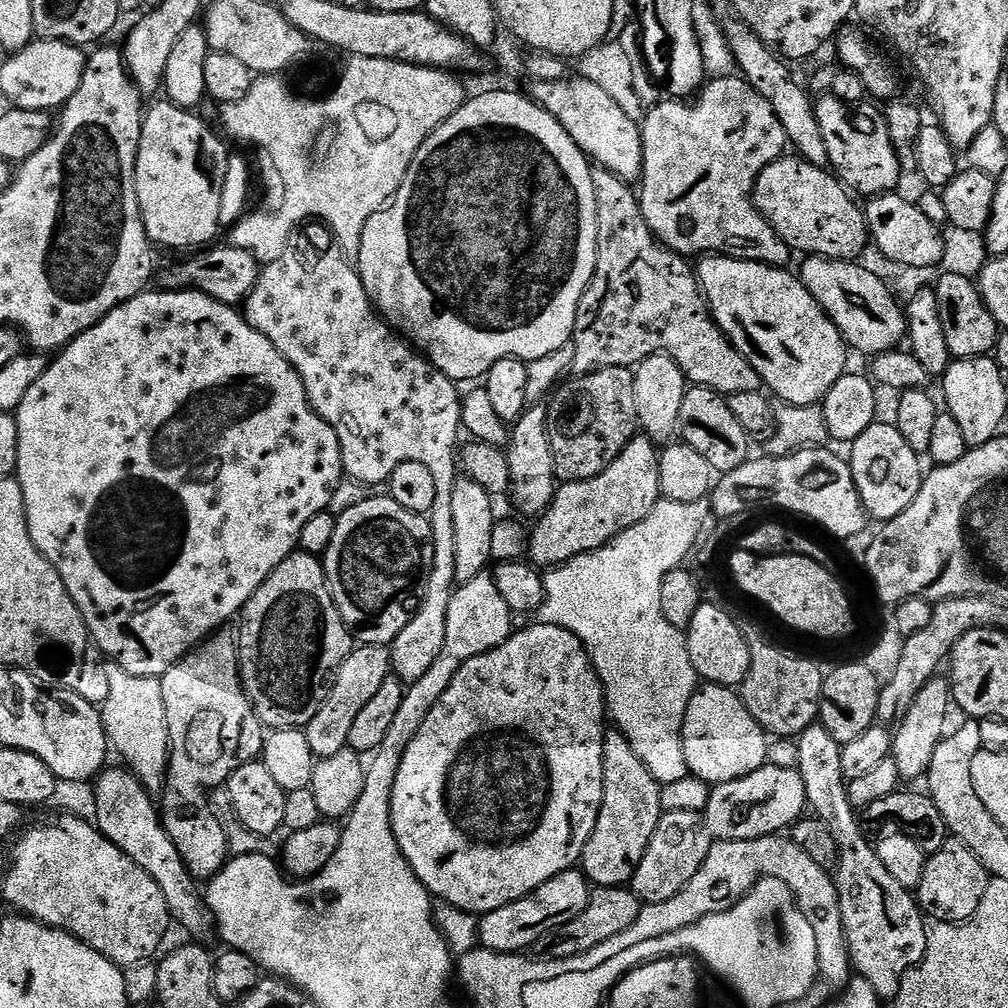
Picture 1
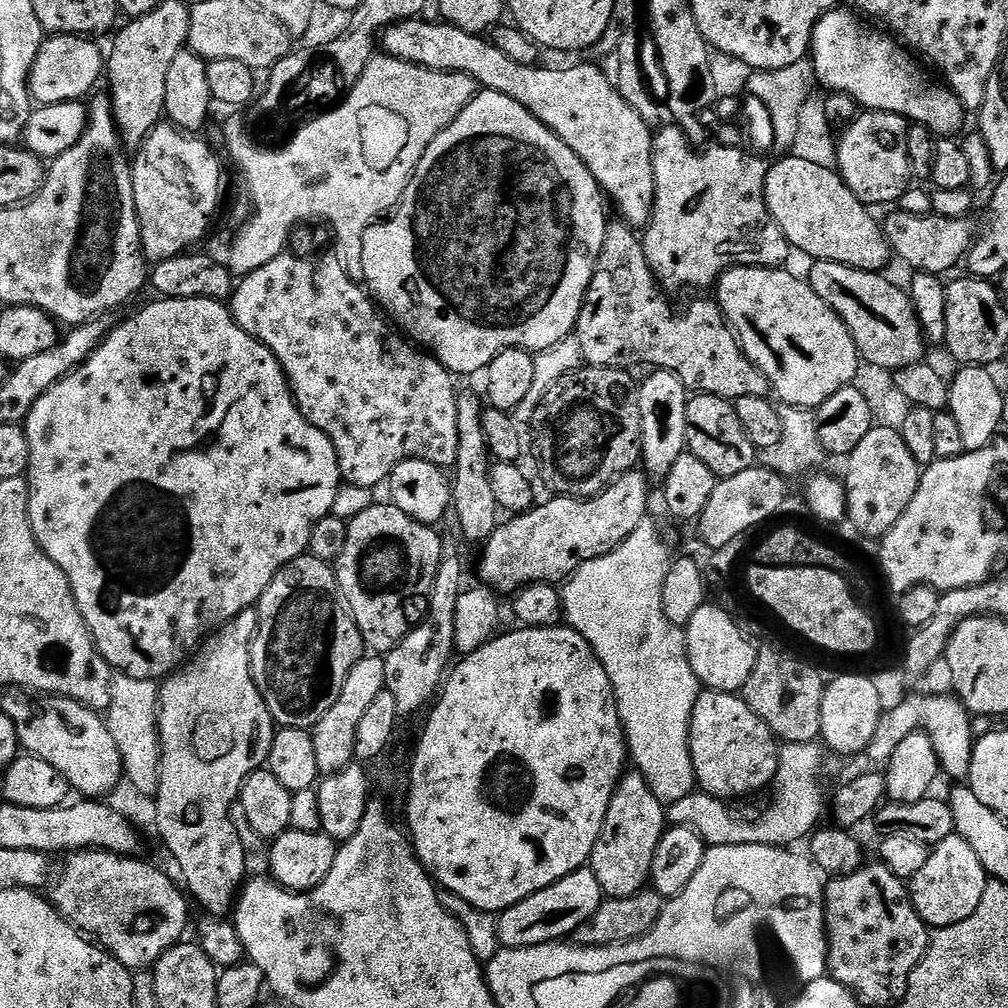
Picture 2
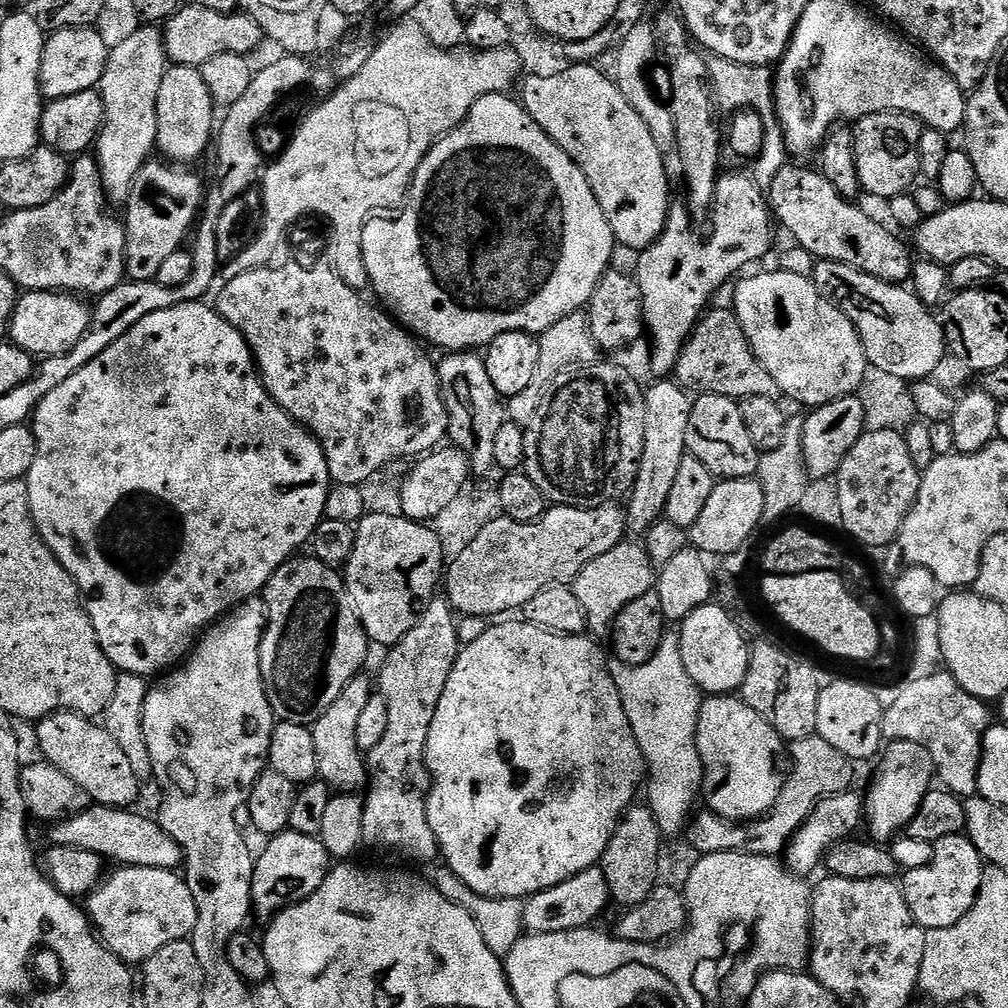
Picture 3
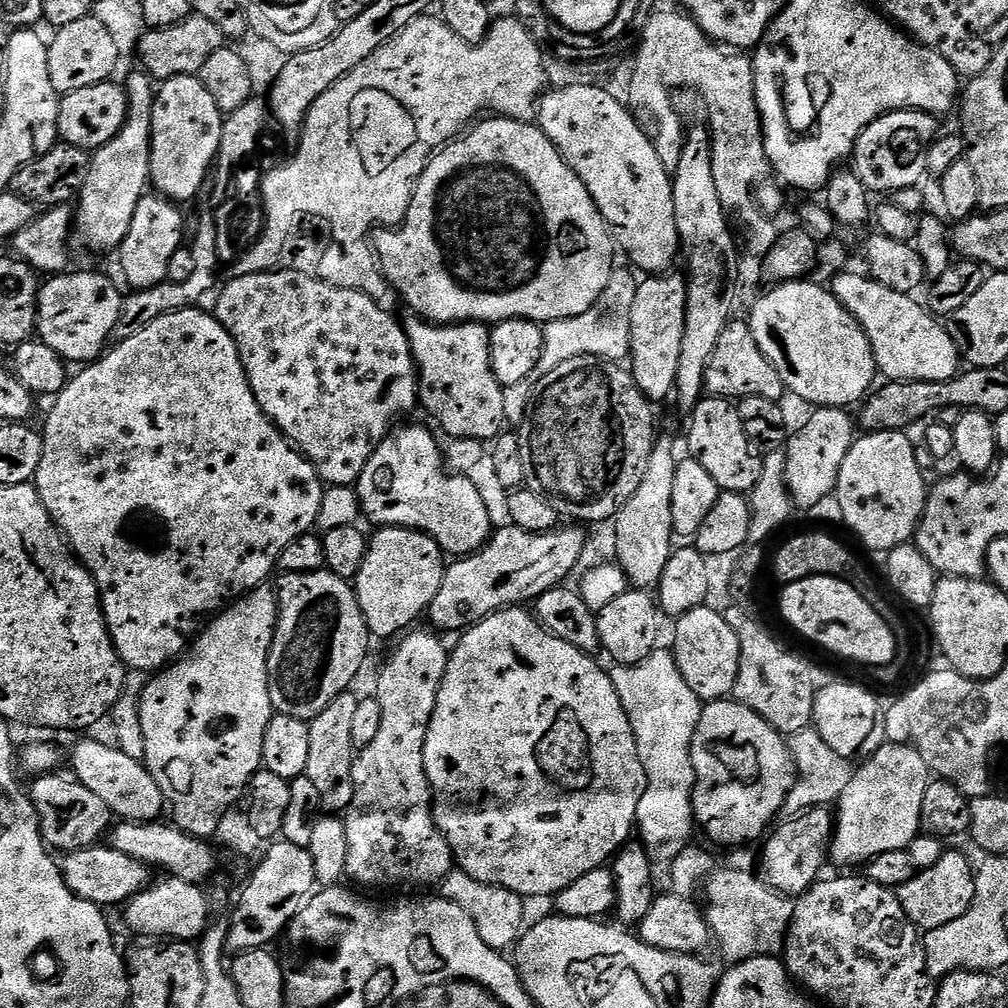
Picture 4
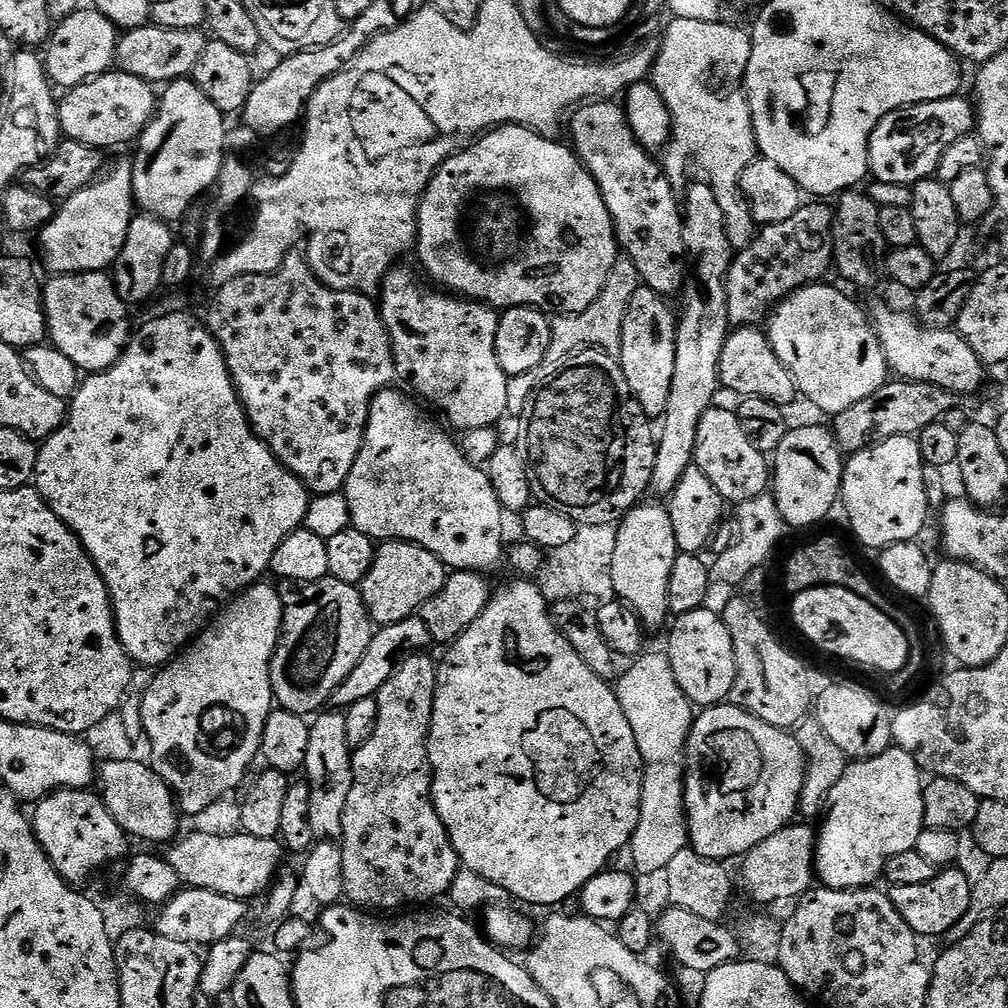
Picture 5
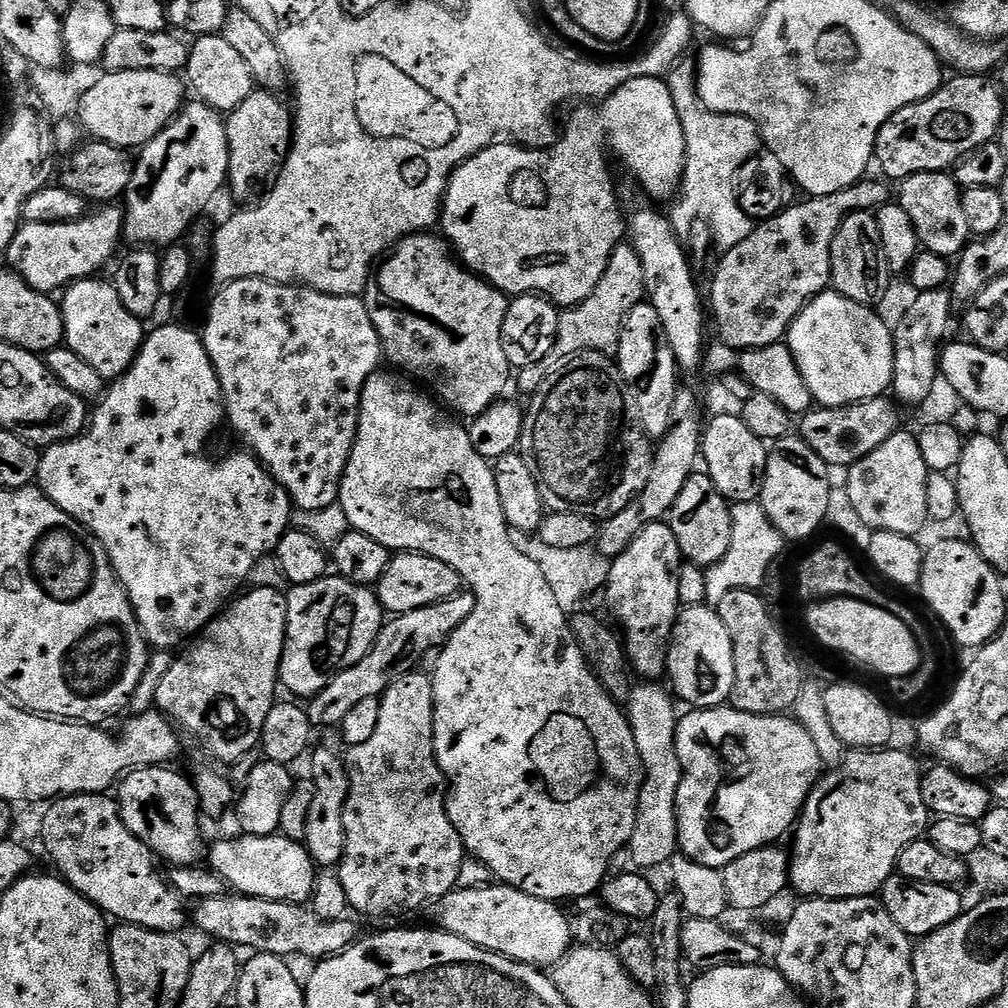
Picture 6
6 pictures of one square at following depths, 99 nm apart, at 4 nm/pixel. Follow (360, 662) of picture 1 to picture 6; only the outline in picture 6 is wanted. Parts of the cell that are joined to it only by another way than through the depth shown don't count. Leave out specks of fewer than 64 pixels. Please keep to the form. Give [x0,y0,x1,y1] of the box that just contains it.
[303,748,348,870]

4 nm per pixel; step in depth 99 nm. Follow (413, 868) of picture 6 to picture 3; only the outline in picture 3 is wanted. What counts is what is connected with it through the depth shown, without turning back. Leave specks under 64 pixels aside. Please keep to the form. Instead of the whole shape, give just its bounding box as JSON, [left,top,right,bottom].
[362,598,462,864]

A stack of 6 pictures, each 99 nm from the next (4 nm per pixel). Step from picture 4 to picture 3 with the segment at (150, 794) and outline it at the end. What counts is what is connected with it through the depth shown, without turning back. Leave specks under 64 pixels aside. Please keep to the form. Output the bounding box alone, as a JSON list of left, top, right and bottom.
[35,712,141,809]

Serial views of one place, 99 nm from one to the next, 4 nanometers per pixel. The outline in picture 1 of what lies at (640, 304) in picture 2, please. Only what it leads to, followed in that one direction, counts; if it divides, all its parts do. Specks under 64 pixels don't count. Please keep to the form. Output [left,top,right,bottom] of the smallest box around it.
[570,166,762,398]

